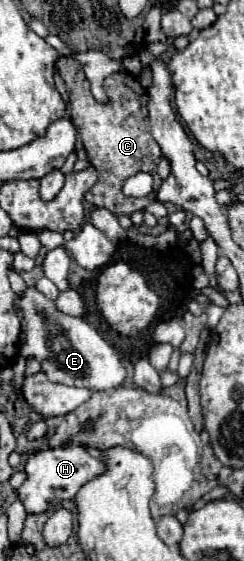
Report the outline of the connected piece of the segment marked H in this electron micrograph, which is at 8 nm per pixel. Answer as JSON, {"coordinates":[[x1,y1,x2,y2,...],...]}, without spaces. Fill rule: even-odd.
{"coordinates":[[73,443,57,449,43,449,43,451,31,453,23,471,27,479,17,489,17,499,25,505,27,513,45,513,57,507,63,499,73,499,83,483,91,481,93,477,105,471,105,465,99,459,91,457,83,445]]}

